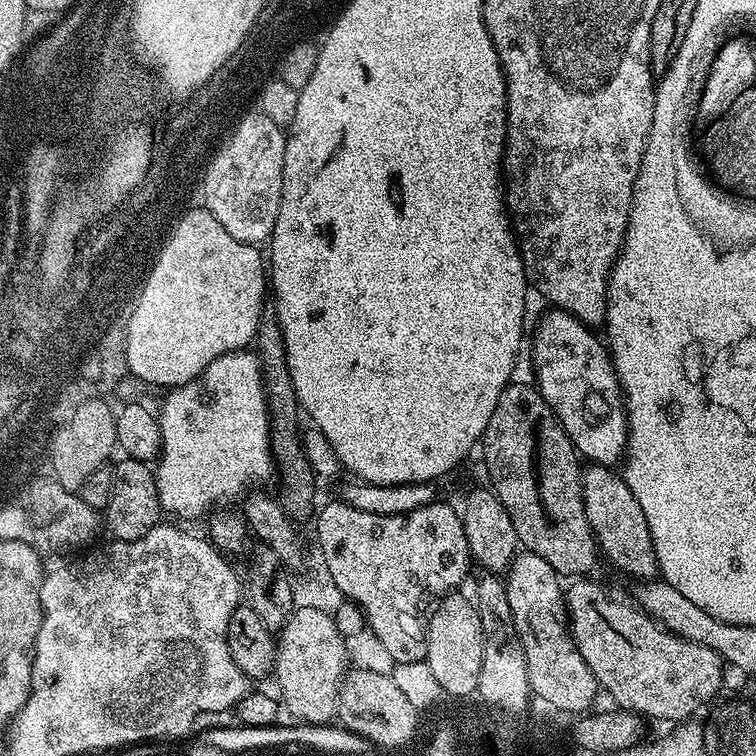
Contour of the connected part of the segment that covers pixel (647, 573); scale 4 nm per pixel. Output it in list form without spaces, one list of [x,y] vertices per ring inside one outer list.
[[[589,463],[582,471],[582,498],[584,499],[584,505],[586,506],[586,522],[590,522],[590,530],[596,536],[596,542],[599,551],[617,568],[620,572],[625,572],[628,576],[633,576],[634,579],[640,580],[636,582],[648,582],[653,579],[659,573],[660,567],[656,561],[656,555],[654,554],[654,542],[650,538],[650,526],[646,526],[646,514],[642,514],[642,506],[638,506],[638,498],[634,498],[634,494],[630,494],[630,486],[626,486],[623,475],[619,471],[613,470],[611,467],[603,464]]]

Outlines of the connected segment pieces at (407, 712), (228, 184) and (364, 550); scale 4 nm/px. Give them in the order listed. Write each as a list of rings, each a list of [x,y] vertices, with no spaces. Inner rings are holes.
[[[357,667],[345,671],[340,682],[338,705],[338,720],[344,728],[364,736],[384,750],[393,750],[397,745],[411,741],[416,732],[416,716],[418,709],[410,706],[410,701],[398,691],[398,686],[394,686],[391,676]]]
[[[258,111],[238,123],[236,131],[217,147],[209,162],[203,207],[214,214],[238,242],[260,246],[271,237],[282,202],[287,145],[285,129],[273,127]]]
[[[337,500],[334,504],[328,504],[316,516],[316,540],[320,543],[320,552],[324,555],[324,564],[328,567],[327,579],[332,587],[339,593],[345,601],[351,601],[364,616],[364,623],[367,631],[376,637],[378,642],[386,646],[386,652],[394,658],[396,664],[406,662],[422,662],[428,658],[428,618],[433,615],[433,605],[441,598],[449,595],[468,576],[468,567],[473,567],[474,561],[468,543],[466,542],[466,530],[464,529],[464,518],[459,511],[456,512],[448,504],[437,502],[427,504],[418,510],[410,510],[406,514],[394,514],[393,516],[383,516],[382,514],[370,514],[366,510],[358,510],[352,504],[346,504]]]

